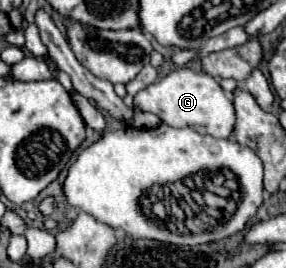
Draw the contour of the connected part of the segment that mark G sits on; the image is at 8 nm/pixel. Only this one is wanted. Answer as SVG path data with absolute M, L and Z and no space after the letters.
M179 67L155 83L147 85L133 97L133 105L139 111L151 111L171 127L191 127L199 133L227 139L235 125L235 109L231 99L225 95L221 85L203 71Z

